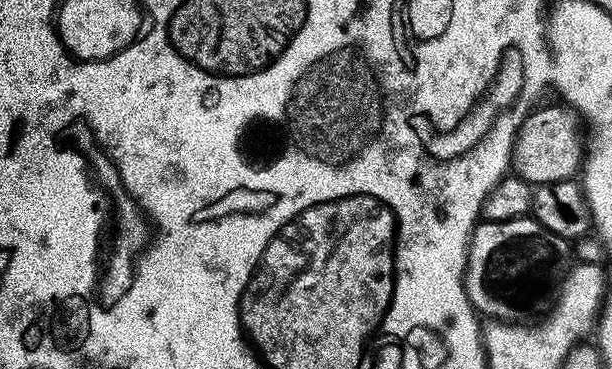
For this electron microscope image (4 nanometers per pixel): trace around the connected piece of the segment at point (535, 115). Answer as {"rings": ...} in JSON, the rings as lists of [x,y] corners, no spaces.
{"rings":[[[566,104],[532,108],[515,133],[511,148],[511,169],[514,176],[534,187],[545,183],[570,181],[580,172],[585,156],[585,129],[581,118]]]}

